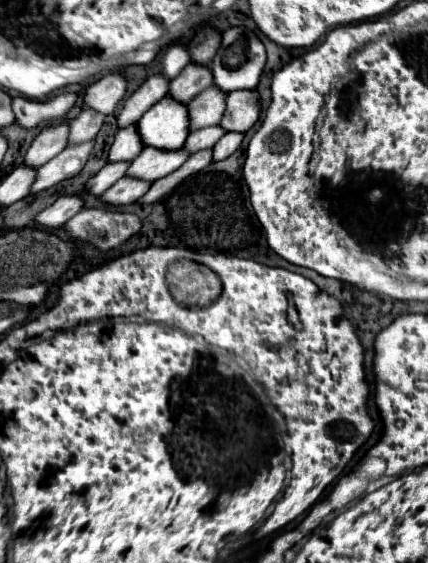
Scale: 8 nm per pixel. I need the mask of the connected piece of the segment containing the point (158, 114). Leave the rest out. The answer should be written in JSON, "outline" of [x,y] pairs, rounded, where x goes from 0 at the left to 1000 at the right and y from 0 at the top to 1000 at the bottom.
{"outline":[[[383,169],[360,190],[350,190],[322,215],[322,236],[336,258],[369,265],[416,265],[435,250],[444,229],[435,226],[435,190],[397,183],[397,169]]]}

